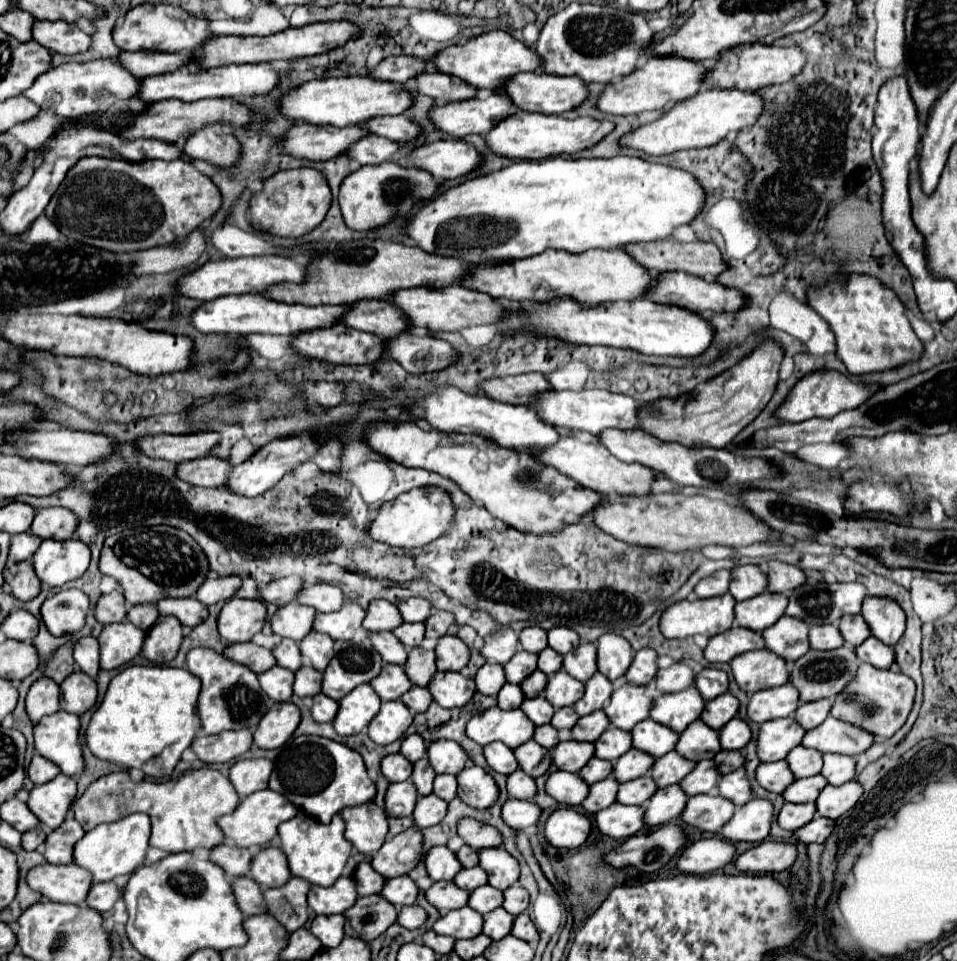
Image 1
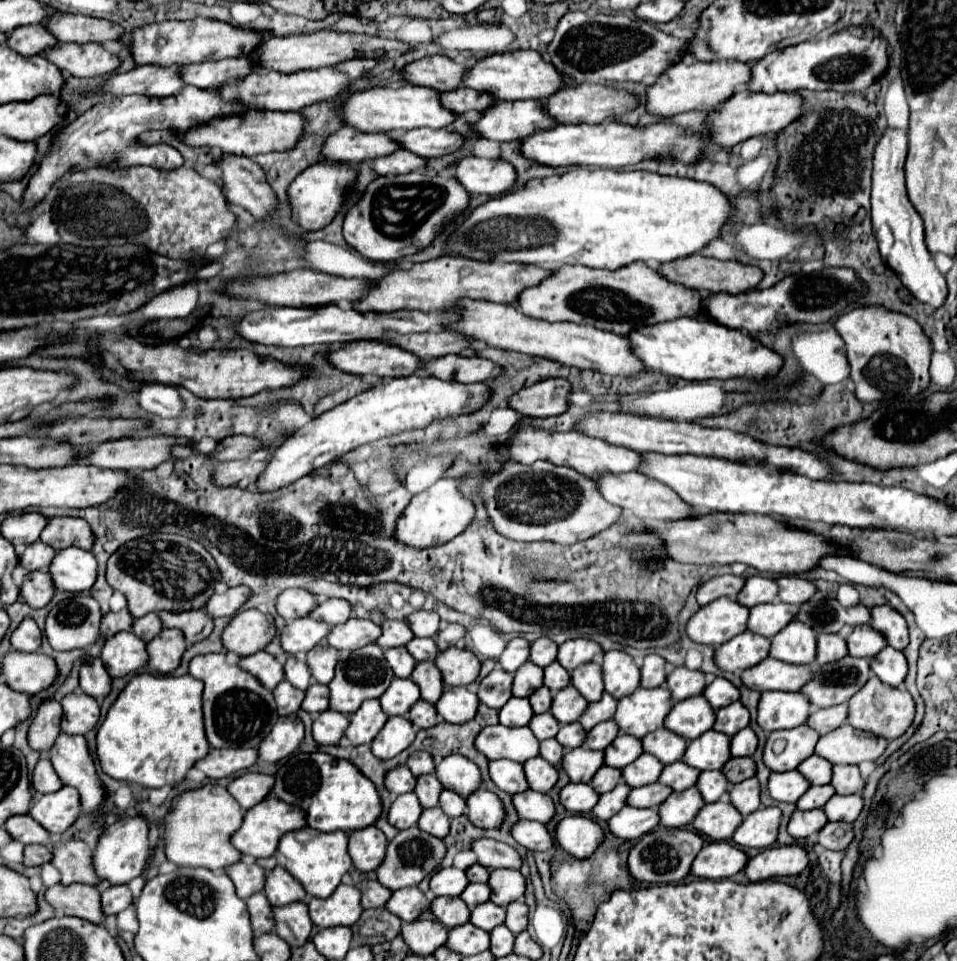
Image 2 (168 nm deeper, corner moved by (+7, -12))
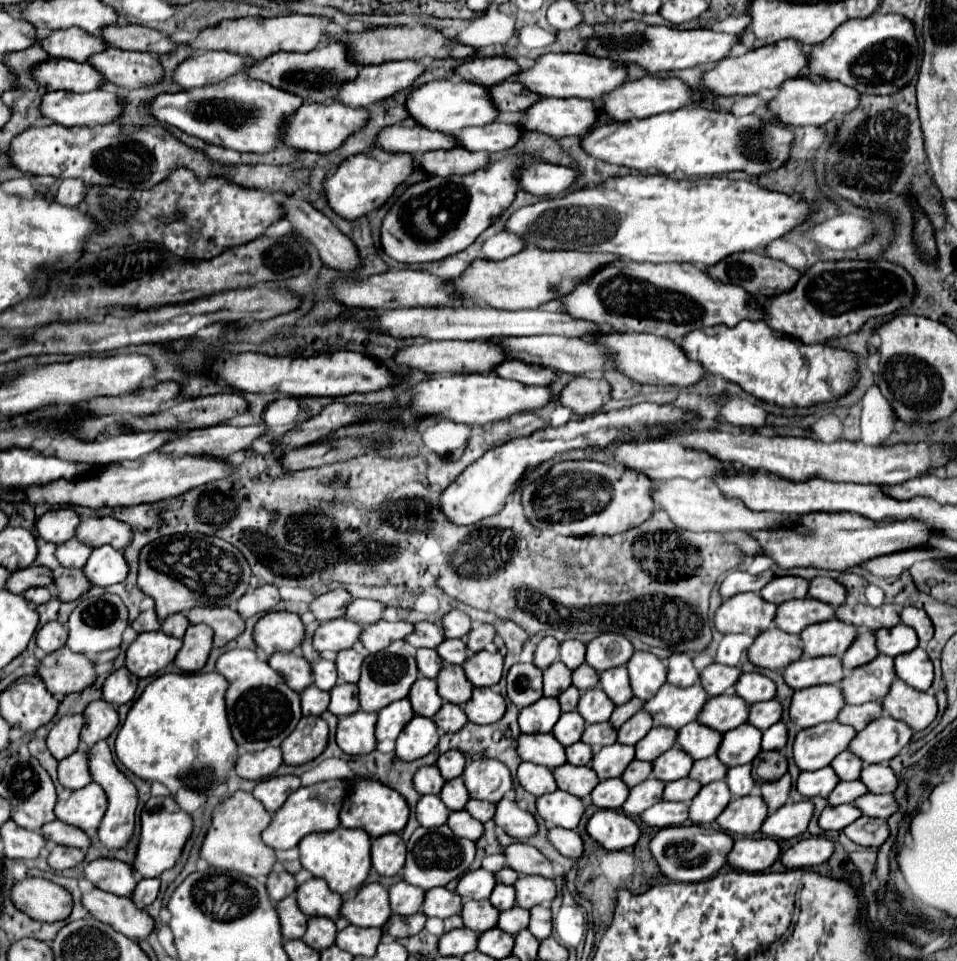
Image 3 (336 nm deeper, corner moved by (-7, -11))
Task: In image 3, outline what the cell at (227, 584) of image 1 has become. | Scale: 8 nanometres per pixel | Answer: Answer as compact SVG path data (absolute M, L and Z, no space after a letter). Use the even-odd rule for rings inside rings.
M264 584L264 586L258 586L254 590L248 590L238 602L236 602L236 612L242 616L242 618L250 618L258 612L268 612L272 610L280 600L280 594L278 594L278 588L276 586L270 586L270 584Z

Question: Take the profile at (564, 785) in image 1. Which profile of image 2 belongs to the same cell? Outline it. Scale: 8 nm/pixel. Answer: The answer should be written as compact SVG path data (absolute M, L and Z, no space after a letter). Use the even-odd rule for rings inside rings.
M568 783L560 791L560 801L568 811L590 813L594 803L598 803L600 793L596 793L588 783Z

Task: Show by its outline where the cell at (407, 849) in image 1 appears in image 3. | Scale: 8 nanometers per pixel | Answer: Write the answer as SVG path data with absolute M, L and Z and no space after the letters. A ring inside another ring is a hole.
M446 824L438 826L438 828L420 826L410 836L406 850L408 850L408 854L406 854L406 864L402 868L402 878L404 878L404 882L418 886L422 890L446 886L450 880L460 878L460 874L466 874L470 870L470 864L472 864L474 854L476 854L474 842L454 836L454 832Z

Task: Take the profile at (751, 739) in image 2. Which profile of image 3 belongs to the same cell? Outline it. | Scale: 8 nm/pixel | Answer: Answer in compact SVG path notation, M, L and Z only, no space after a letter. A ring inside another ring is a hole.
M776 722L762 734L762 750L780 750L786 744L786 726L782 722Z

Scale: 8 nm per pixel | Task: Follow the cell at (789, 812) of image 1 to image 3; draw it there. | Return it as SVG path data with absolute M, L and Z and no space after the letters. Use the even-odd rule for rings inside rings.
M842 804L842 806L826 806L818 818L818 826L822 830L842 830L850 822L858 820L862 812L854 804Z

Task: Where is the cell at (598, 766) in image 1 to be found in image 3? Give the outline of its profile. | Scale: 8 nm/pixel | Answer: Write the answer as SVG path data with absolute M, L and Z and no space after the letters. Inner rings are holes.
M632 760L628 764L628 768L622 774L622 780L628 788L634 788L636 784L640 784L642 780L646 780L652 772L652 764L650 762L642 762L642 760Z

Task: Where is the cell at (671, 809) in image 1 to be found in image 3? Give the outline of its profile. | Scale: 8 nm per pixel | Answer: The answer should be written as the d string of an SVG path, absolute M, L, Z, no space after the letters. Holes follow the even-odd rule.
M724 780L710 782L700 788L696 798L692 798L688 808L688 820L692 824L710 824L718 818L718 814L728 806L732 794Z

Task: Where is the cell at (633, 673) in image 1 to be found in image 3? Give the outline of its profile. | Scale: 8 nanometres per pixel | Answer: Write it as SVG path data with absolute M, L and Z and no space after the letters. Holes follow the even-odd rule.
M672 654L666 660L668 666L668 684L674 686L692 686L698 682L698 670L692 666L688 654Z

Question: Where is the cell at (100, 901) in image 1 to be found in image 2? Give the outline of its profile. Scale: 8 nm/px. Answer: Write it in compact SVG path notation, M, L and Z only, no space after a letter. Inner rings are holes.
M112 885L102 891L102 907L106 915L116 915L134 903L128 885Z

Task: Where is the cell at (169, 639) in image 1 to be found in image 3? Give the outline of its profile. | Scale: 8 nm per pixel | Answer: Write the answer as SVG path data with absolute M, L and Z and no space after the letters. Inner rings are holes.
M206 624L190 626L182 638L182 648L178 650L174 664L182 672L198 672L212 650L212 630Z

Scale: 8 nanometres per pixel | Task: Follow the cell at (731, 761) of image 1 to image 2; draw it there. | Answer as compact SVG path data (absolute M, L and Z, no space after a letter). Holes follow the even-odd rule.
M734 757L730 759L726 765L724 765L724 775L728 777L728 781L732 785L744 781L744 779L750 779L756 775L756 763L752 757Z

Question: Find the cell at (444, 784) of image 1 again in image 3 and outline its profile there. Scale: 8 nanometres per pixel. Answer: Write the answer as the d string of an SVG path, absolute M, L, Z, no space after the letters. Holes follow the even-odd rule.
M470 798L468 806L466 806L466 812L472 814L472 818L480 820L480 822L486 822L494 816L494 804L492 802L484 802L484 800L476 800L476 798Z

